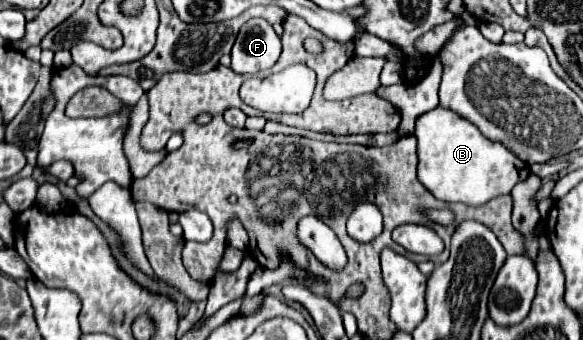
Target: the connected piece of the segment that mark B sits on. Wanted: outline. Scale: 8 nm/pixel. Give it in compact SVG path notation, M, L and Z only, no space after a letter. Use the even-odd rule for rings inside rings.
M437 106L431 112L425 112L417 118L417 130L415 136L419 136L419 146L417 146L417 156L419 156L419 166L417 166L417 176L419 182L439 200L443 202L463 202L469 206L479 206L489 202L495 196L509 194L511 188L523 180L529 174L529 166L521 162L515 154L511 154L501 142L493 142L485 138L471 122L461 118L459 114Z

